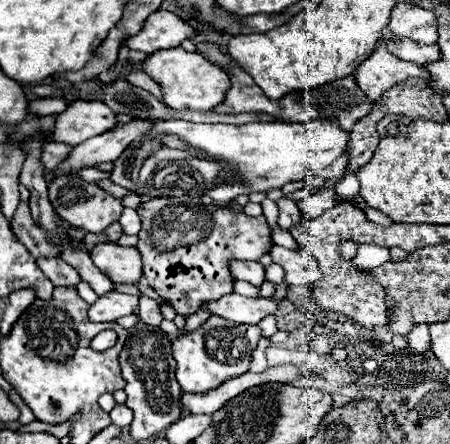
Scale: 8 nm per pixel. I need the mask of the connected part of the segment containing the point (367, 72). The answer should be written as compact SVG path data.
M379 40L379 48L373 50L373 54L357 68L355 82L357 86L373 100L377 102L385 90L391 86L407 80L407 78L429 78L429 72L425 72L425 66L417 66L413 62L399 60L389 52L387 40Z

